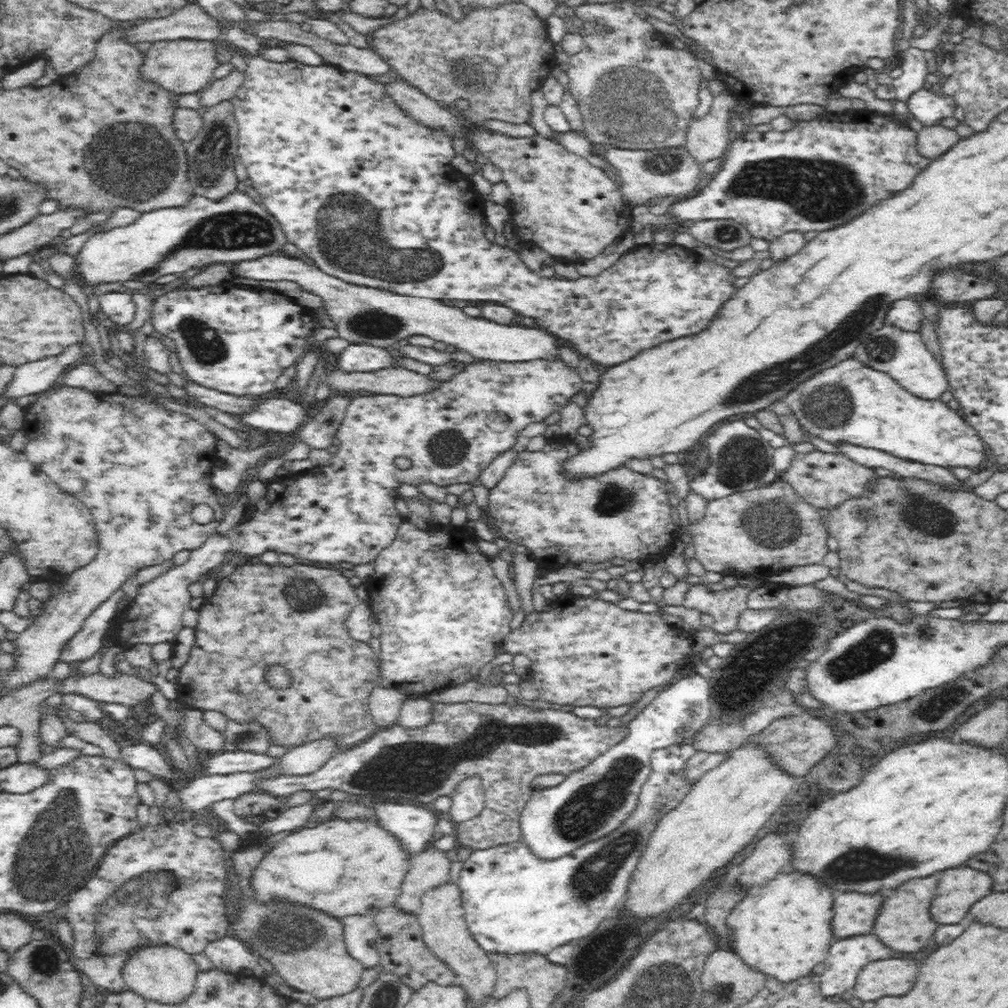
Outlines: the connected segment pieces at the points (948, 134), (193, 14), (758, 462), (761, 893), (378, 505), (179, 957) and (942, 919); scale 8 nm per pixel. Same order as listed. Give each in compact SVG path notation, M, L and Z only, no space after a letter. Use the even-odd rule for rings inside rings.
M942 125L923 127L917 132L918 152L929 159L935 159L948 152L962 140L955 129Z
M188 2L184 8L162 18L150 19L139 25L124 30L125 42L158 42L166 40L193 39L219 40L218 21L212 19L196 2Z
M727 421L712 430L704 440L708 448L710 466L702 475L691 478L689 488L700 493L709 501L730 496L737 492L765 487L780 479L781 472L774 468L774 448L766 443L759 431L744 421Z
M796 871L778 873L765 887L754 887L726 918L731 950L750 969L780 982L794 982L819 971L834 941L830 926L832 894L810 875Z
M476 359L470 364L463 364L462 372L454 374L453 378L446 380L446 382L439 383L434 390L430 392L424 392L424 394L416 394L410 397L400 397L396 395L362 395L353 396L346 408L345 416L340 428L337 430L336 438L340 440L340 446L338 451L331 456L331 461L328 466L314 467L310 470L305 470L300 473L299 476L293 479L287 479L283 482L276 483L270 482L267 484L267 493L264 497L253 504L249 504L252 508L250 510L250 518L245 522L240 522L234 525L232 529L220 535L217 532L212 535L212 538L202 548L198 548L189 554L189 559L175 567L172 567L167 574L162 574L160 578L156 578L151 582L140 585L137 590L138 594L133 598L133 601L123 610L123 612L117 617L118 623L118 638L120 645L123 647L134 646L138 643L148 644L160 644L163 642L171 642L176 638L176 635L183 629L184 624L182 623L182 616L184 612L189 608L192 596L188 592L188 586L197 582L199 577L204 574L210 575L216 569L218 569L228 559L227 553L235 553L235 558L240 555L248 557L257 557L263 554L265 551L276 551L278 553L287 553L288 555L295 556L296 558L302 558L306 562L314 562L314 564L324 564L324 562L351 562L354 565L366 564L374 562L375 558L390 546L390 544L396 540L396 536L401 524L404 519L398 510L396 510L396 499L398 498L397 489L399 485L404 482L414 486L419 486L421 483L431 482L438 486L450 486L454 483L471 483L476 480L479 474L492 462L496 456L506 452L506 450L512 448L518 440L520 432L532 422L542 422L545 418L548 418L550 414L554 412L561 412L562 407L570 403L570 398L576 394L576 392L582 390L582 377L578 375L576 368L571 368L565 364L562 359L556 359L555 361L530 361L530 362L498 362L498 361L487 361L482 359ZM396 458L408 458L410 460L410 468L402 470L396 467L394 460Z
M146 944L134 949L123 966L126 988L136 992L146 1002L158 1002L163 1006L178 1006L196 992L197 974L200 972L192 955L184 949L171 946Z
M964 864L940 872L930 904L932 920L940 924L958 924L975 902L992 892L992 877Z

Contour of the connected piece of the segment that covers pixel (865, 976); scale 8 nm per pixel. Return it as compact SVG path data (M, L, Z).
M904 957L874 961L858 973L855 985L856 997L861 1001L878 1001L886 994L906 994L918 974L918 964Z

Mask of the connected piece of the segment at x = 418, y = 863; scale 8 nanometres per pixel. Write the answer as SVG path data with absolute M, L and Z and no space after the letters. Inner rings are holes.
M432 846L412 855L394 907L398 907L402 913L418 916L422 897L429 890L450 881L451 862L446 852Z

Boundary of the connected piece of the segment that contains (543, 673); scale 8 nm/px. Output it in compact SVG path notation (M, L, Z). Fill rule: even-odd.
M572 596L572 600L566 600L560 606L551 608L546 612L534 611L525 616L520 628L510 631L510 634L505 638L502 646L502 651L513 655L523 654L531 660L529 680L540 693L540 699L547 702L554 702L567 707L575 706L596 706L602 710L614 708L614 706L622 706L636 703L643 693L650 688L661 689L671 682L675 672L679 672L680 666L684 666L687 661L690 661L692 656L692 637L684 635L680 629L665 623L658 612L644 613L641 611L627 611L620 609L615 602L604 601L595 597L582 597L582 606L578 596Z

